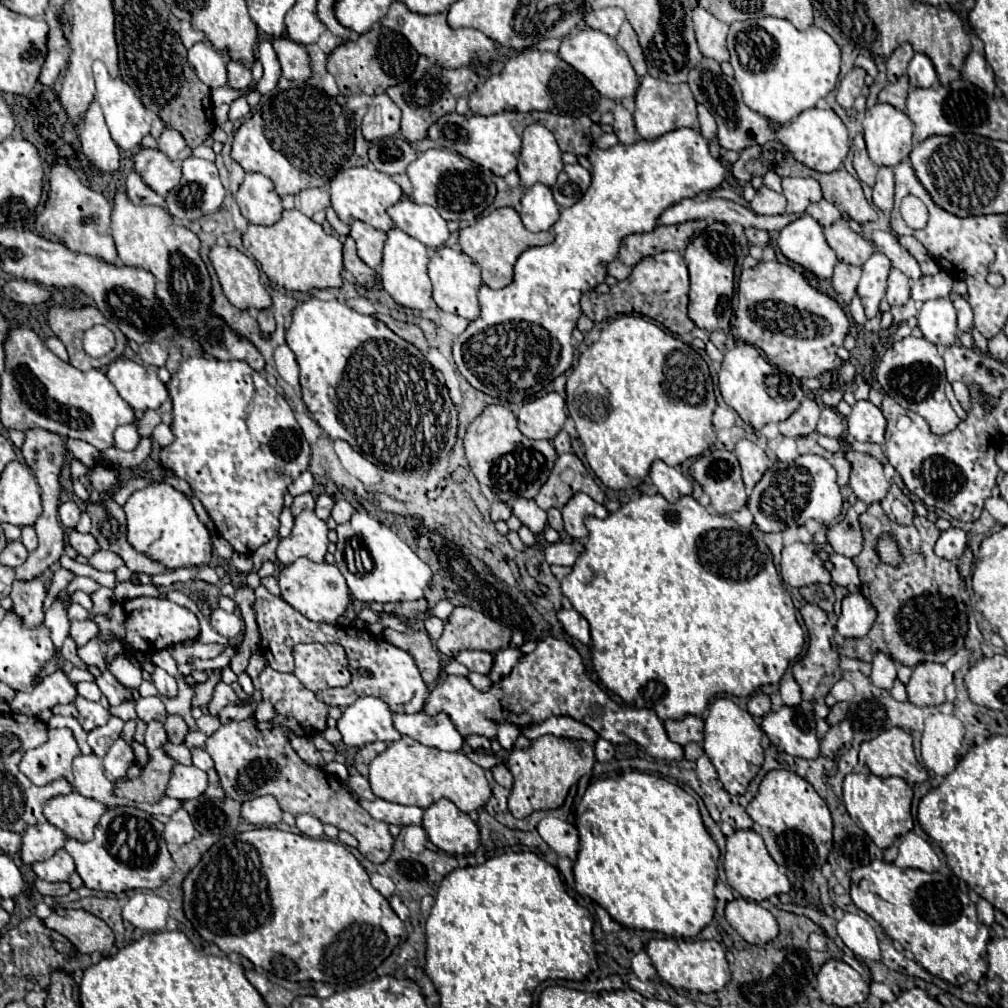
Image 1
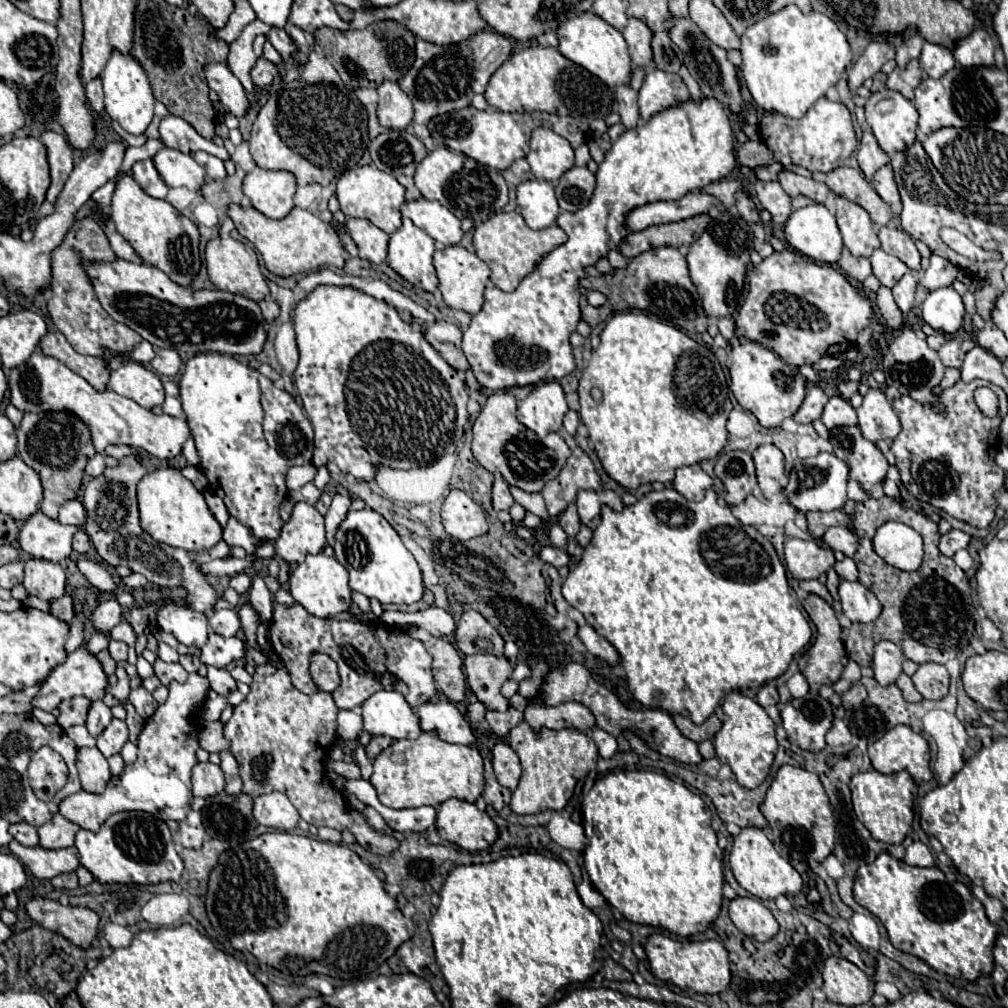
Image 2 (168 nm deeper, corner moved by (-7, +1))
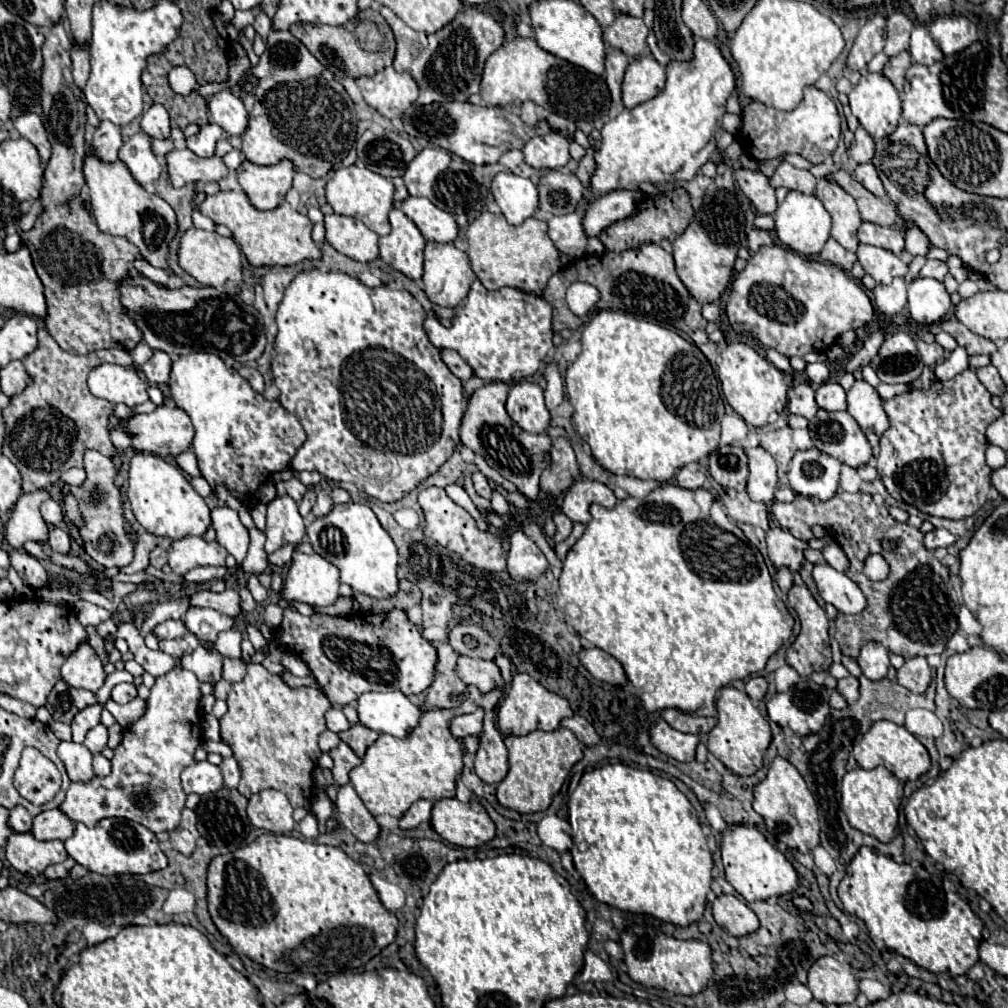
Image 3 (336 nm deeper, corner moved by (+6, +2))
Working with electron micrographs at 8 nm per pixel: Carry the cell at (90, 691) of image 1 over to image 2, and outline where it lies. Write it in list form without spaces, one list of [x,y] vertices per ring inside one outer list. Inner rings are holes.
[[[119,669],[119,683],[117,683],[115,687],[107,687],[105,693],[113,695],[113,697],[115,697],[117,701],[121,701],[121,703],[129,703],[129,701],[127,701],[129,691],[131,691],[131,687],[129,687],[129,675]]]

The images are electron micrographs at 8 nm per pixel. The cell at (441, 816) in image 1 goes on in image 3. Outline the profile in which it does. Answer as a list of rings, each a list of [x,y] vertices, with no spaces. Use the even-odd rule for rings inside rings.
[[[444,798],[434,802],[432,828],[450,844],[474,848],[496,836],[496,826],[480,802],[460,802]]]

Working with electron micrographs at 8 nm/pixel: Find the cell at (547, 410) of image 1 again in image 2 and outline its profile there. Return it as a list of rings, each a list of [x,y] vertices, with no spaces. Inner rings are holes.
[[[551,381],[535,387],[521,403],[517,419],[539,437],[559,431],[563,427],[563,417],[569,411],[565,393],[559,383]]]

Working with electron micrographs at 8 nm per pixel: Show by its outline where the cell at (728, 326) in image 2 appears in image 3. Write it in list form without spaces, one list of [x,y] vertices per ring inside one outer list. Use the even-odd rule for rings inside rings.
[[[708,302],[702,306],[702,316],[708,320],[708,322],[718,322],[720,318],[720,308],[718,308],[718,302]]]

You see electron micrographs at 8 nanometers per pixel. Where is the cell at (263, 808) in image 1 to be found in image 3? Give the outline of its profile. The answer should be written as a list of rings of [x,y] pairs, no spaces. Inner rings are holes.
[[[262,790],[250,796],[248,802],[248,818],[252,826],[272,834],[288,834],[294,830],[296,822],[292,812],[294,808],[280,790]]]

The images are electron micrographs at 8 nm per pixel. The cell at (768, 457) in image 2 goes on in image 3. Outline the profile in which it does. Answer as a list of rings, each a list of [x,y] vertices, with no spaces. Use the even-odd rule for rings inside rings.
[[[760,446],[748,450],[746,454],[748,454],[748,466],[750,466],[750,476],[746,486],[748,496],[754,502],[772,504],[776,482],[778,482],[774,458]]]

